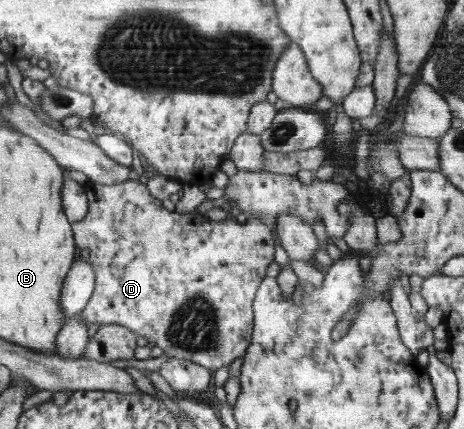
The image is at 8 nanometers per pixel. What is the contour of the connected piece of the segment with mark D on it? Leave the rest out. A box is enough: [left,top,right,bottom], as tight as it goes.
[72,180,275,373]

